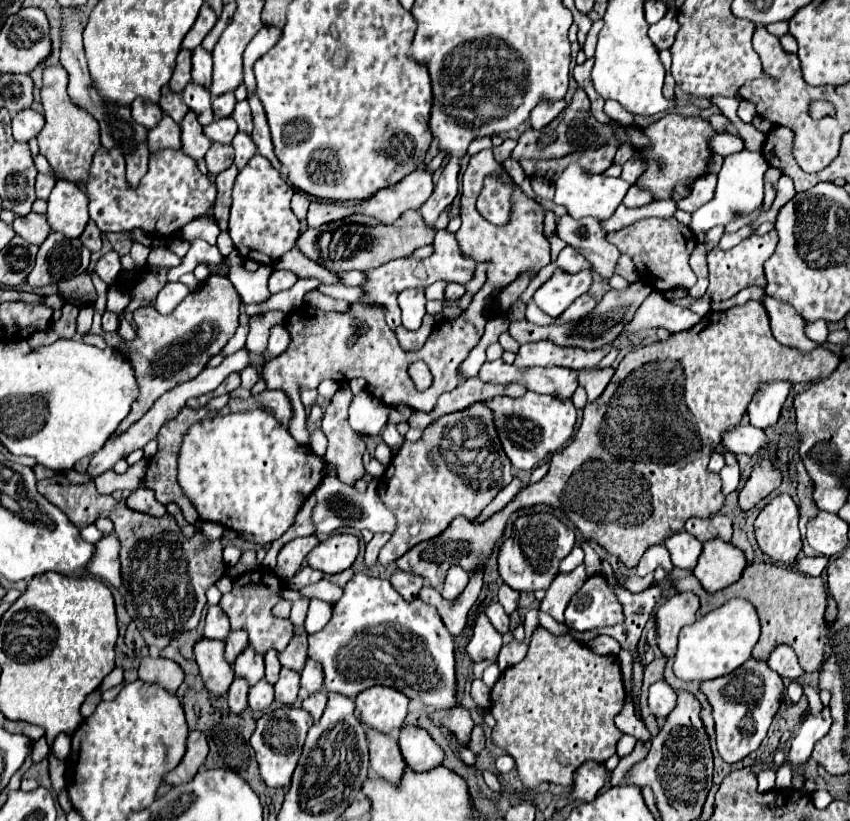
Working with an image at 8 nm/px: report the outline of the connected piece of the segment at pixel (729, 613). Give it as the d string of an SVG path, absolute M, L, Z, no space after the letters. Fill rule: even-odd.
M730 599L722 607L698 617L680 631L674 673L684 681L706 681L736 671L748 657L760 637L760 619L756 607L746 599Z

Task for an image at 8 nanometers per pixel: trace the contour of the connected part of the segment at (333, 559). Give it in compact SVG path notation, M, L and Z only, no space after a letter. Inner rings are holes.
M338 533L322 541L316 549L312 549L306 561L312 569L318 569L322 573L340 573L352 567L356 555L358 555L358 537L350 533Z

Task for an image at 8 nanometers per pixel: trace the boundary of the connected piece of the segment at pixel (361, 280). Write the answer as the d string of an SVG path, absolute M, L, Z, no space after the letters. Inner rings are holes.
M359 271L342 272L337 275L341 284L346 286L363 285L366 281L366 275Z

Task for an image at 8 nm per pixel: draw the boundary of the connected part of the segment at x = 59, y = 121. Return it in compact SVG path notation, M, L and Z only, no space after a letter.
M62 65L44 69L44 85L42 85L40 95L42 95L46 125L38 135L38 145L40 145L40 153L50 161L58 179L72 181L84 189L86 181L90 177L92 159L94 159L96 151L102 149L100 129L98 129L98 123L92 115L78 109L70 101L66 89L68 89L68 73Z

